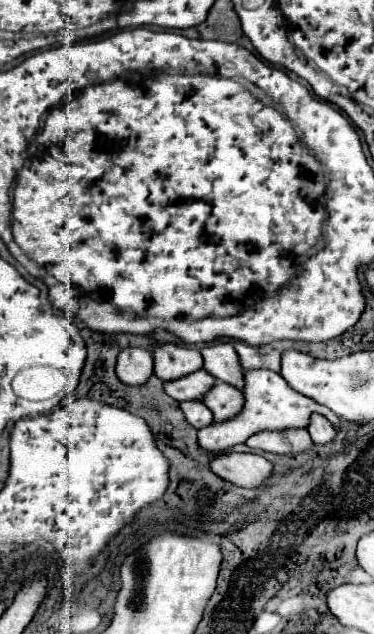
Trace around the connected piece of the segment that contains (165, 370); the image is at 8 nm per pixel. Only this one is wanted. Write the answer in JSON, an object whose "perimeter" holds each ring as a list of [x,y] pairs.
{"perimeter":[[[161,345],[153,353],[155,357],[155,375],[161,381],[175,381],[189,373],[195,373],[203,367],[203,357],[199,351],[189,351],[179,345]]]}

